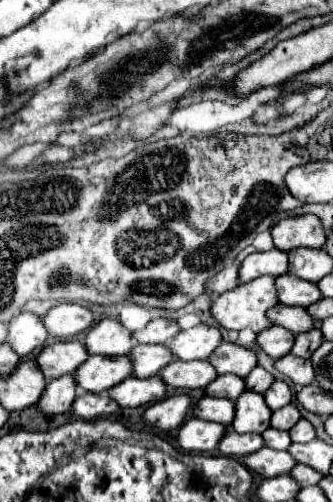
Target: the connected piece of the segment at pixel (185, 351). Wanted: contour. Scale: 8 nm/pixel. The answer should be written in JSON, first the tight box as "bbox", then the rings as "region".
{"bbox":[168,324,220,360],"region":[[[198,324],[194,328],[182,330],[182,334],[178,334],[168,348],[176,360],[206,360],[218,344],[220,330]]]}

